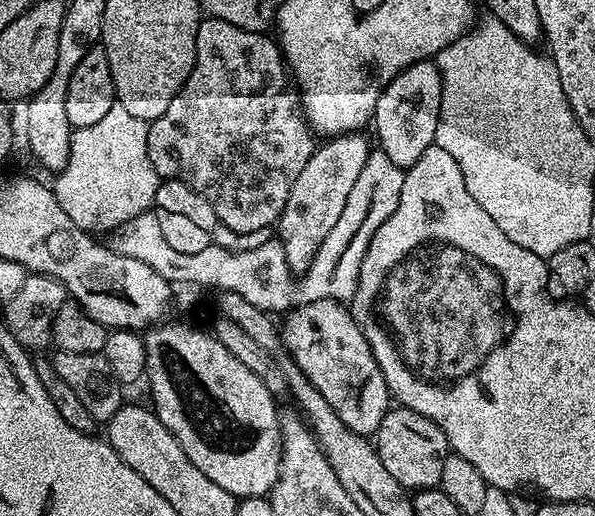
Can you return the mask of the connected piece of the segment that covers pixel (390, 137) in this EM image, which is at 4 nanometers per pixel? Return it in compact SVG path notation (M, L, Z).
M434 60L417 62L396 75L382 90L372 119L372 130L378 133L377 149L382 150L402 170L409 170L429 146L435 145L436 124L440 116L442 77Z

